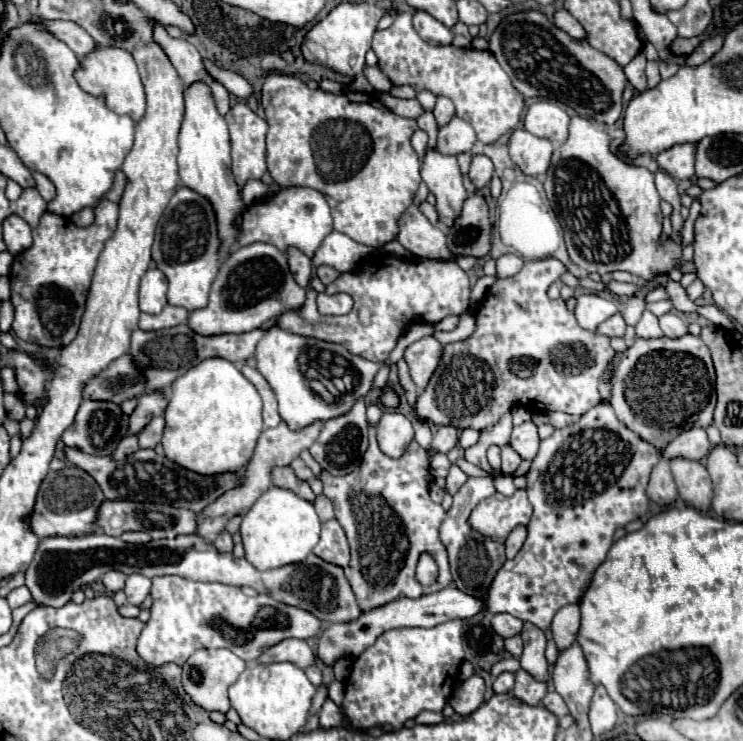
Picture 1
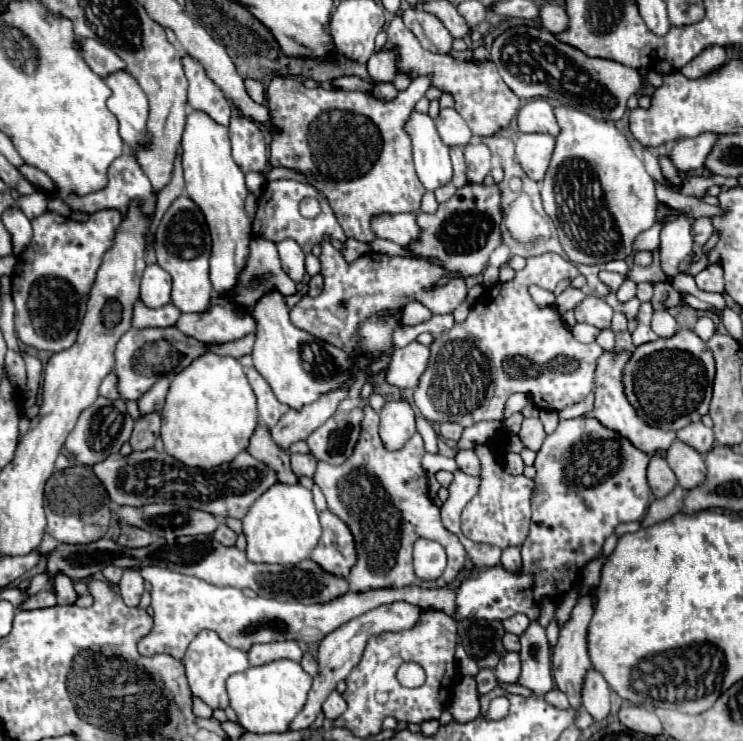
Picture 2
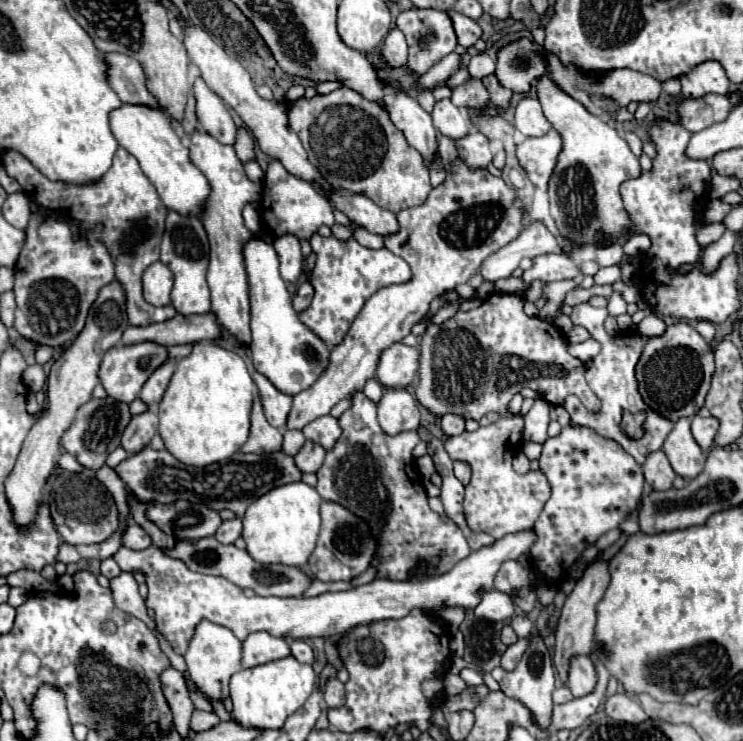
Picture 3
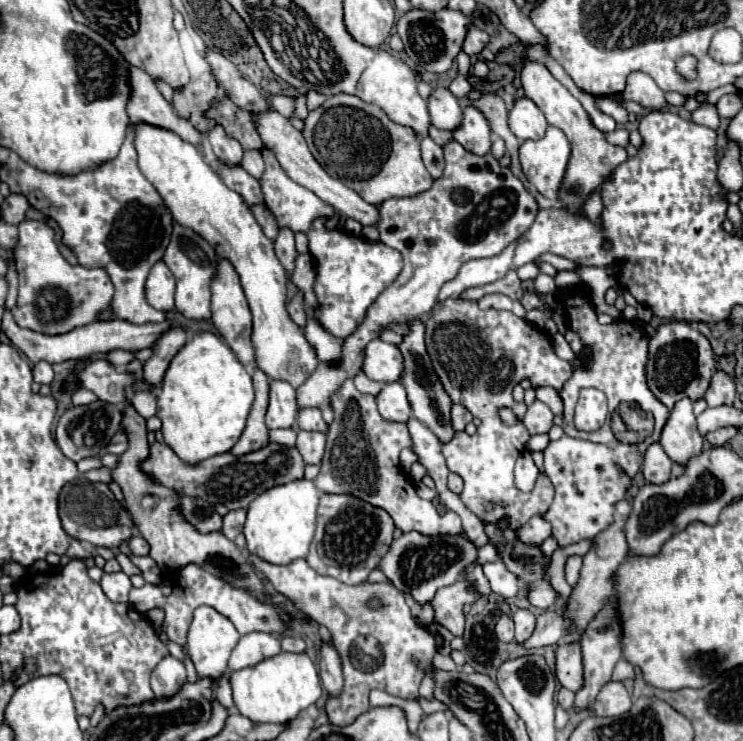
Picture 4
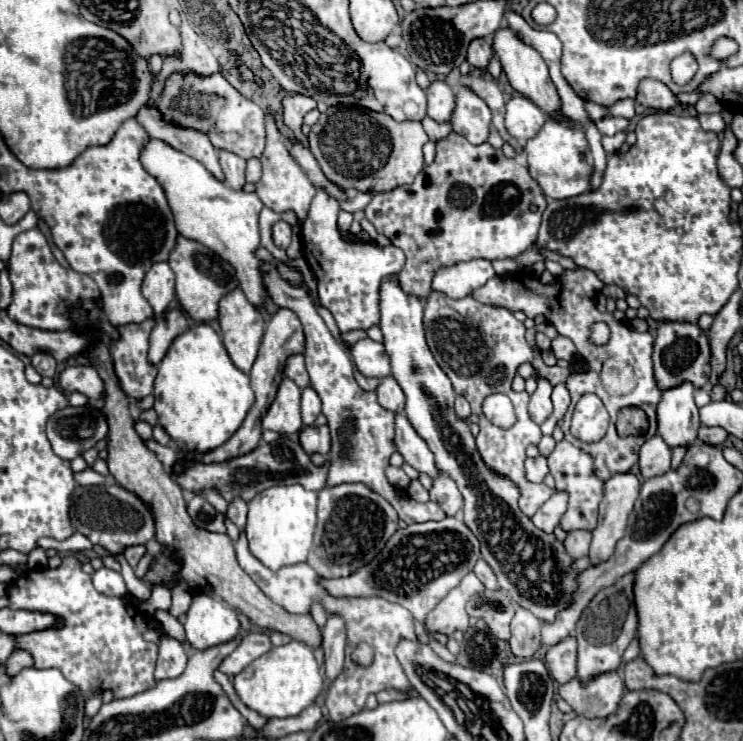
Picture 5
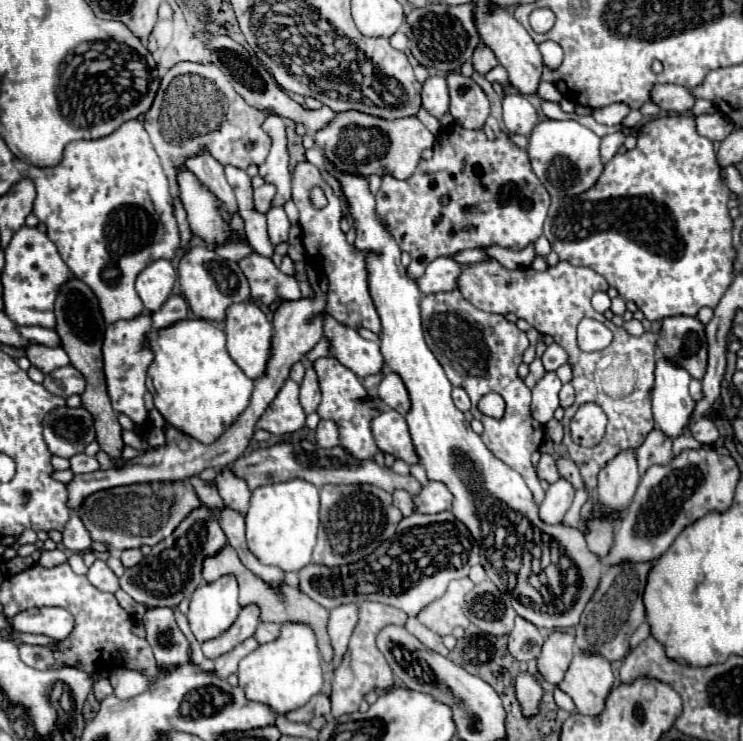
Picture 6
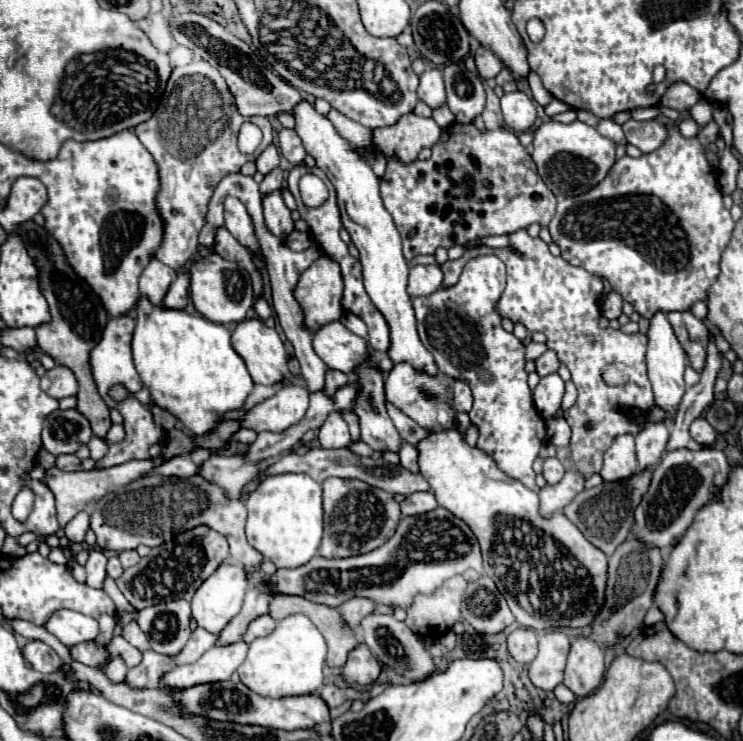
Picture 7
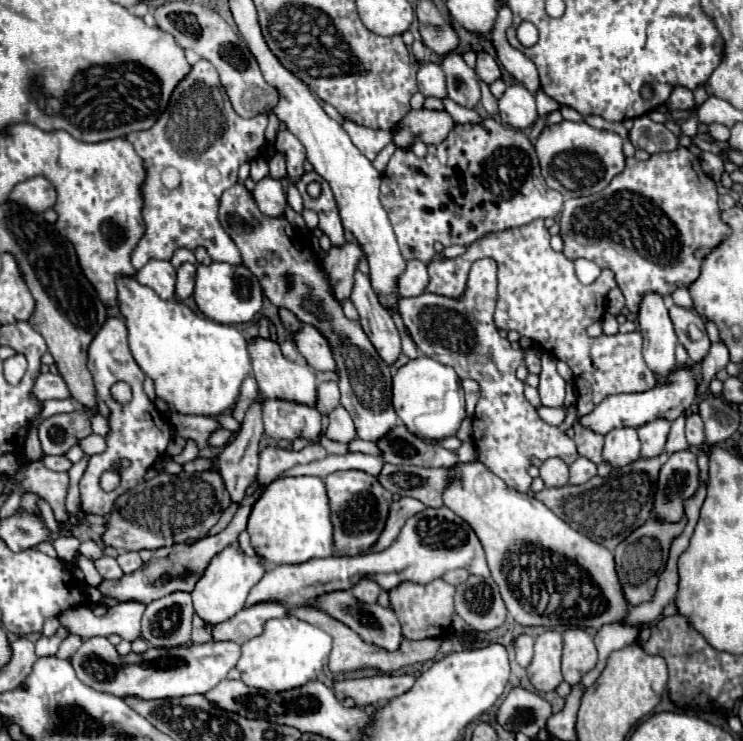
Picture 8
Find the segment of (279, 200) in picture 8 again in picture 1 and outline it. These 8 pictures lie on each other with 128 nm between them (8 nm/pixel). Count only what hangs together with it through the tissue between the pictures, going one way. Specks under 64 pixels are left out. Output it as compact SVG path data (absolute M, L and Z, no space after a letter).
M288 248L286 254L288 254L290 272L294 274L296 284L306 288L310 284L310 278L312 278L312 260L306 254L302 254L300 250L296 250L296 248Z

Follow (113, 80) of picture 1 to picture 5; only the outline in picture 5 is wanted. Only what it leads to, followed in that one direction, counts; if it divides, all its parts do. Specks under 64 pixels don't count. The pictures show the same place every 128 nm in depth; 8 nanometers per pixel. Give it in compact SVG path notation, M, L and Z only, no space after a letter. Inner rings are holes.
M150 138L142 148L140 162L144 170L152 174L166 192L178 232L182 236L188 236L190 240L204 244L206 248L212 248L212 252L226 260L236 270L236 278L246 300L260 312L264 312L264 304L268 298L264 286L266 272L262 270L264 262L256 258L256 250L260 248L258 214L264 206L260 198L254 192L246 194L242 190L228 188L222 180L214 178L198 160L156 138ZM292 354L286 364L284 364L284 376L294 380L296 386L306 388L308 386L308 372L304 366L304 356L302 354Z

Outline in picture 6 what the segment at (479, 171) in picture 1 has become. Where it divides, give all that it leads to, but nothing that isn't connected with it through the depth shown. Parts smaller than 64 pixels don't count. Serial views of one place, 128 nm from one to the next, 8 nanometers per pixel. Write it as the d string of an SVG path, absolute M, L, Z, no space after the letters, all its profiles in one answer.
M450 72L446 80L450 90L450 114L454 122L462 128L480 130L490 116L490 102L482 88L472 78L458 72Z

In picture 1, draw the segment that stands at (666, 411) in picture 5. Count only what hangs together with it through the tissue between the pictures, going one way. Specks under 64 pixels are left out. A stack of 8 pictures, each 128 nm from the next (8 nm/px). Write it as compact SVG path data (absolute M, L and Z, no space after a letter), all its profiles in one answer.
M670 460L670 468L678 486L680 500L694 510L706 512L712 504L712 482L702 462L692 460Z

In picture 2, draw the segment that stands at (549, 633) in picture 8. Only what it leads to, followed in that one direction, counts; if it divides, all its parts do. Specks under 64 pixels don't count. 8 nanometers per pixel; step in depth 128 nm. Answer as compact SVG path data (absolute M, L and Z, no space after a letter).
M596 670L588 672L582 692L582 706L594 718L594 722L602 722L610 716L610 688L604 676L600 676Z

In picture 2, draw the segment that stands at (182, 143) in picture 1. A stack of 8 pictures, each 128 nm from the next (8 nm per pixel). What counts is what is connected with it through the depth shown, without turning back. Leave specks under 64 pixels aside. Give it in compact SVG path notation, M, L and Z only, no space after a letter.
M192 110L186 120L186 128L182 134L182 166L184 166L184 180L186 180L186 196L192 198L200 210L204 212L212 236L212 256L210 256L210 280L220 296L228 296L228 292L236 286L236 276L240 268L244 268L244 260L248 258L248 242L252 236L252 222L246 216L244 200L248 196L248 188L244 184L244 172L240 172L238 164L230 156L230 140L228 128L214 122L206 112Z

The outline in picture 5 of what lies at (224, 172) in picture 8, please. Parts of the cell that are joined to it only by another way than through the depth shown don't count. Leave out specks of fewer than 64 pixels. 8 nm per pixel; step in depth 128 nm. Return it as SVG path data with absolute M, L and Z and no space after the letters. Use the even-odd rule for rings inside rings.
M172 74L166 80L160 102L156 104L168 122L196 128L210 136L216 148L236 152L242 158L260 158L266 144L266 114L260 106L244 98L222 74L200 78L196 74ZM268 264L268 294L270 298L282 306L290 308L298 314L302 326L306 328L306 346L304 346L304 358L306 358L306 370L310 374L310 386L318 392L322 400L322 414L328 418L330 434L332 434L332 448L328 452L328 486L338 486L346 482L360 482L368 486L372 492L386 498L394 510L398 512L398 518L406 524L414 522L428 522L428 520L444 520L446 514L436 502L416 502L408 494L394 488L386 478L386 466L390 456L396 452L394 444L394 412L388 412L380 408L376 394L362 390L354 380L354 368L348 358L348 354L342 350L342 344L328 332L324 320L316 312L308 292L304 288L290 286L286 280L280 278L278 270Z

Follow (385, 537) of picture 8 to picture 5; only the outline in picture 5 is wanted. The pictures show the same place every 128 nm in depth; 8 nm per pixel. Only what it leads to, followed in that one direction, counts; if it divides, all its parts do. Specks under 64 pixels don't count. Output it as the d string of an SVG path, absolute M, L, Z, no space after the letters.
M442 474L440 478L434 480L434 486L430 490L430 500L440 504L444 508L444 512L448 512L448 516L458 514L458 510L462 510L462 506L464 506L464 498L462 498L456 482L446 474Z

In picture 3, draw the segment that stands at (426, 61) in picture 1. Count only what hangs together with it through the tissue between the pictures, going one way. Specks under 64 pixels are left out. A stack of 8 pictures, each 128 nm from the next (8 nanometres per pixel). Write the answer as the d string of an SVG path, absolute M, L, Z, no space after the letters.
M490 74L486 78L482 78L482 84L486 86L488 90L488 104L484 108L466 108L468 114L488 114L488 116L498 116L502 114L504 110L508 110L510 106L510 98L512 98L512 90L500 86L496 74Z

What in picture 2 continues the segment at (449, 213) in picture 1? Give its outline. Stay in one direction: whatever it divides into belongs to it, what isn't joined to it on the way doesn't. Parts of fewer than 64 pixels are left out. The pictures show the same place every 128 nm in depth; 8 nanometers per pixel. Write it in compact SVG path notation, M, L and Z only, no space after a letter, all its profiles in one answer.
M412 112L406 124L406 132L412 138L414 164L420 182L426 190L436 190L452 180L452 162L448 146L440 140L434 120L428 114Z

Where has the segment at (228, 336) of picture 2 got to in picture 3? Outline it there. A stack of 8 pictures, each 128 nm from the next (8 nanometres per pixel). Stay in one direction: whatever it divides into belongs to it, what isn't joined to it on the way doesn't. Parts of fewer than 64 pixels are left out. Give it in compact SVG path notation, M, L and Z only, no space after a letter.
M212 312L202 316L184 316L176 314L172 320L150 324L146 328L130 326L124 336L122 344L138 344L140 340L156 340L160 344L196 344L202 340L216 340L222 336L222 326L218 324Z

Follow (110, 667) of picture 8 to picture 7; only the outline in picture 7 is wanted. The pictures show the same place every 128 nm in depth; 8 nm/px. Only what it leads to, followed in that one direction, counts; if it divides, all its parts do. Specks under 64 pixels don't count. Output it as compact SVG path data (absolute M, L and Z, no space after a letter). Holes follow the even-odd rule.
M84 642L84 644L76 644L70 648L70 654L76 662L92 666L92 668L106 668L106 658L108 652L104 646L96 644L96 642ZM236 642L228 646L212 646L204 656L186 666L178 666L164 676L166 688L190 688L206 682L230 680L232 672L244 662L248 652L246 642Z

